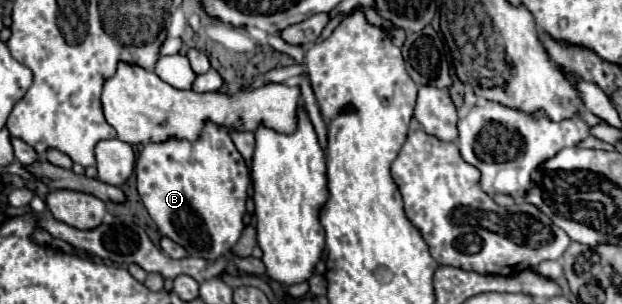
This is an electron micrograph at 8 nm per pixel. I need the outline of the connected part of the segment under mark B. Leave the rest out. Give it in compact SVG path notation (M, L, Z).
M212 121L204 123L204 129L196 141L186 139L166 139L162 143L146 143L138 153L136 161L136 179L138 193L146 205L152 221L158 225L158 231L178 245L186 247L190 257L218 259L218 255L228 255L232 245L240 239L244 231L244 213L248 199L248 165L234 147L230 131L224 125Z

